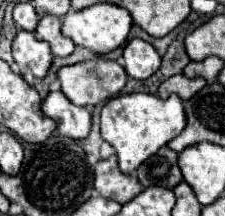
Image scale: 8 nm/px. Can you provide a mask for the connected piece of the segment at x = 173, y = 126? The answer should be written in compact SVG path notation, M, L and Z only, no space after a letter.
M125 94L111 98L101 108L101 136L107 140L119 158L119 168L123 174L133 174L141 162L153 156L161 146L179 136L185 128L185 112L183 102L171 94L167 100L161 100L155 94Z

